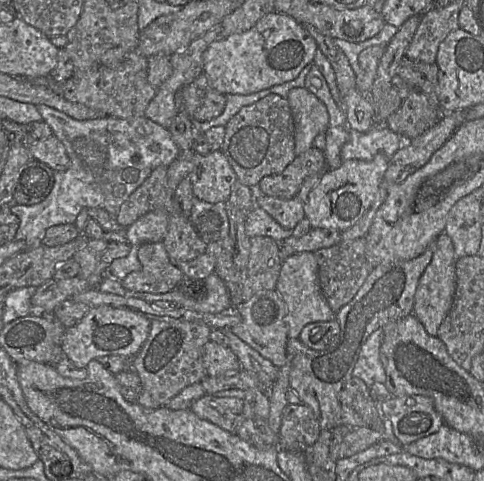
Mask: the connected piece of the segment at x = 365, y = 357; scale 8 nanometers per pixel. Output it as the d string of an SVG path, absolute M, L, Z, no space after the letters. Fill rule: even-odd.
M383 327L369 335L353 368L353 376L363 380L368 387L377 382L384 384L386 381L386 372L380 359L383 337Z

